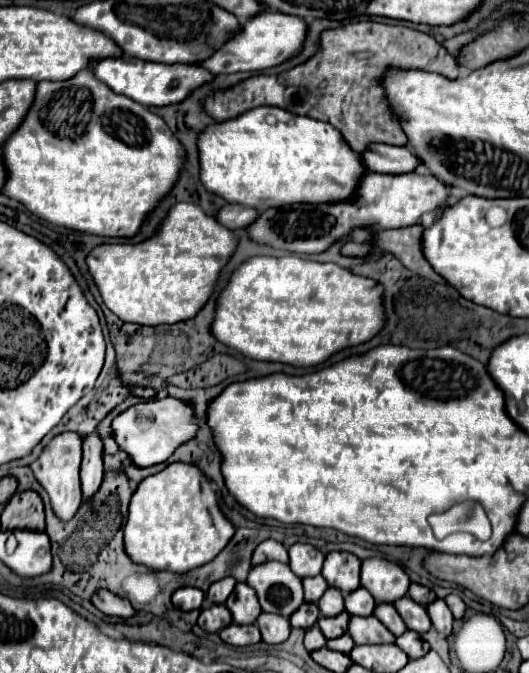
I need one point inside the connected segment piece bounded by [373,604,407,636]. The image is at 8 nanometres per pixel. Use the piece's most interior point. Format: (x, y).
(386, 613)

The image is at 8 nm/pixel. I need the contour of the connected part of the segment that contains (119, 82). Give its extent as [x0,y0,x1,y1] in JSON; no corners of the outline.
[89,56,213,106]

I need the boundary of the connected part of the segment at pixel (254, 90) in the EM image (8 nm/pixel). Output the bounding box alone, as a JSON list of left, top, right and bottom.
[203,20,459,152]

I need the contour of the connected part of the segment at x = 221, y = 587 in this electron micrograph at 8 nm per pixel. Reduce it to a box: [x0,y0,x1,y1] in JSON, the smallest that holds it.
[205,578,235,604]

